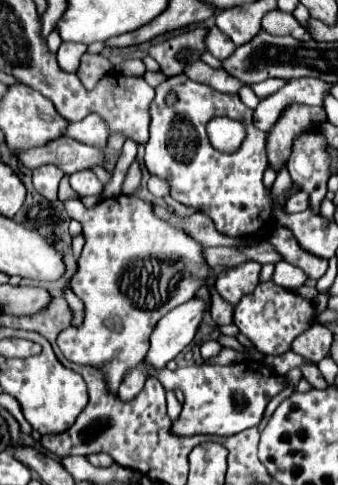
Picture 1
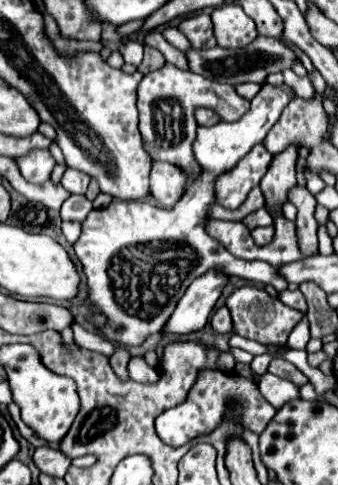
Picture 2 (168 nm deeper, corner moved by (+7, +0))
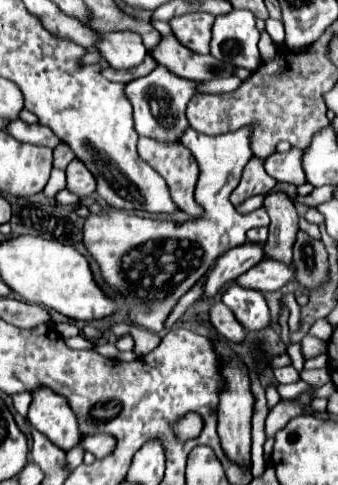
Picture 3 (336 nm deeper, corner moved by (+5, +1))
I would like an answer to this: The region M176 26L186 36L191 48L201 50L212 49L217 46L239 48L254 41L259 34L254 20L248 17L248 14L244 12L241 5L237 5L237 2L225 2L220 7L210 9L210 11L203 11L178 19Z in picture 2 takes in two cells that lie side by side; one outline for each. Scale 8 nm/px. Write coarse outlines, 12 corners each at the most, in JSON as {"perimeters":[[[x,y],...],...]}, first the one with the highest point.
{"perimeters":[[[237,2],[209,14],[217,46],[239,48],[259,34]],[[209,11],[178,19],[191,48],[217,47]]]}

